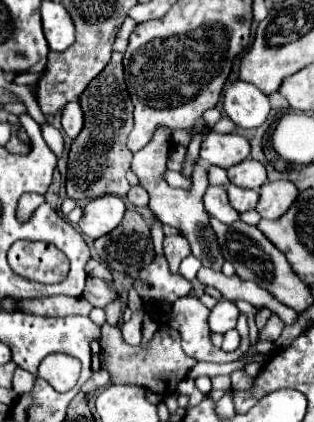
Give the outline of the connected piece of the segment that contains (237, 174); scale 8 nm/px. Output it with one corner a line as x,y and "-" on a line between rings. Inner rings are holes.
245,159
245,161
229,167
227,175
229,175
229,181
243,181
243,183
237,183
237,187
255,189
255,191
267,181
265,167
255,159

